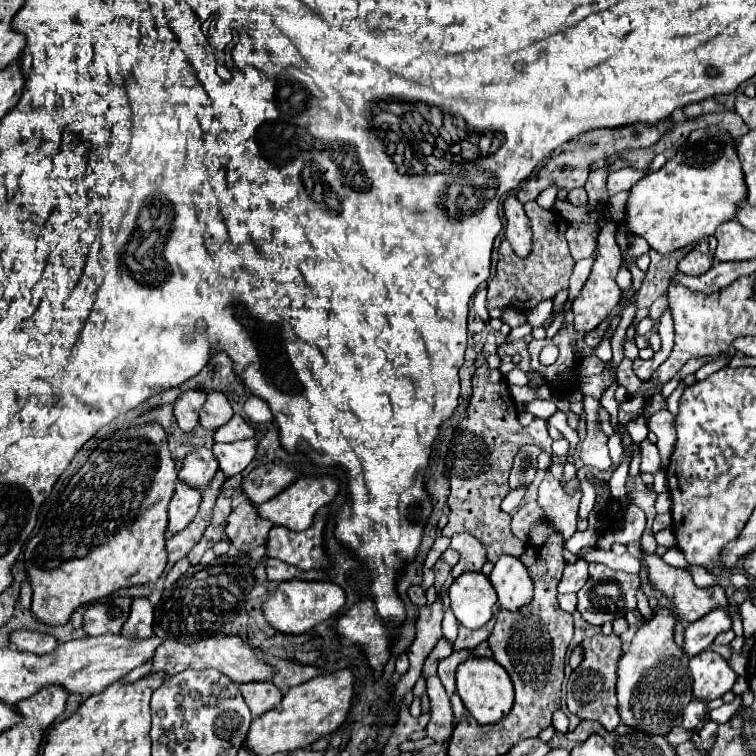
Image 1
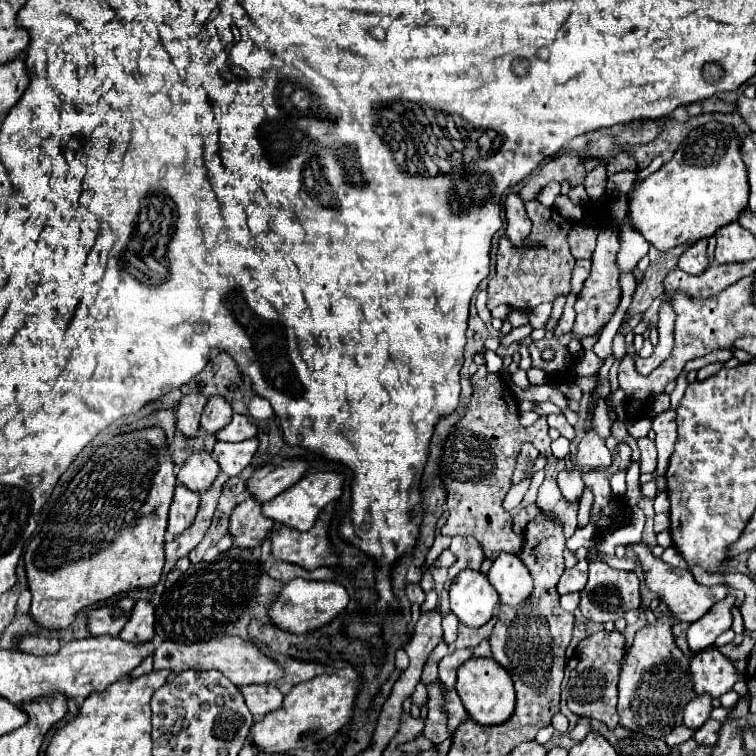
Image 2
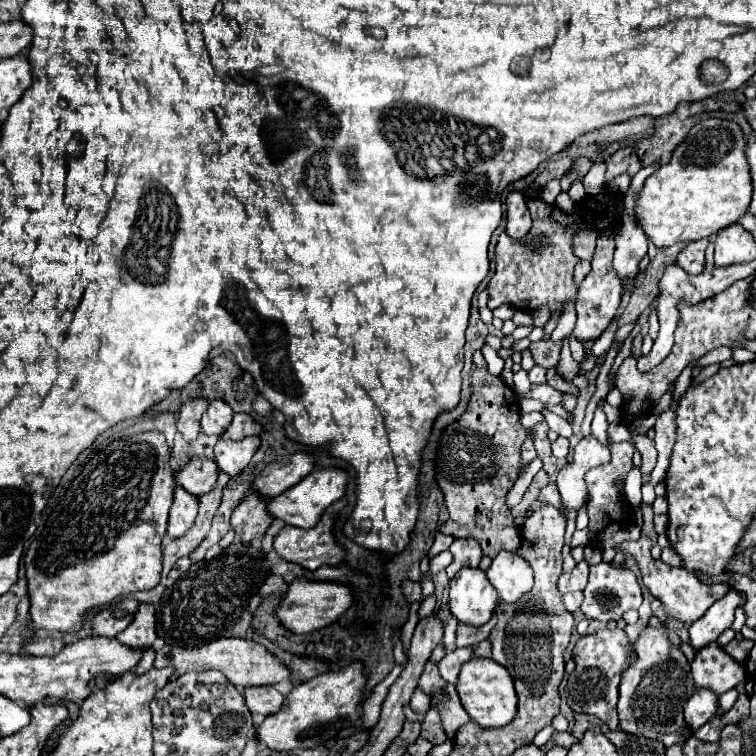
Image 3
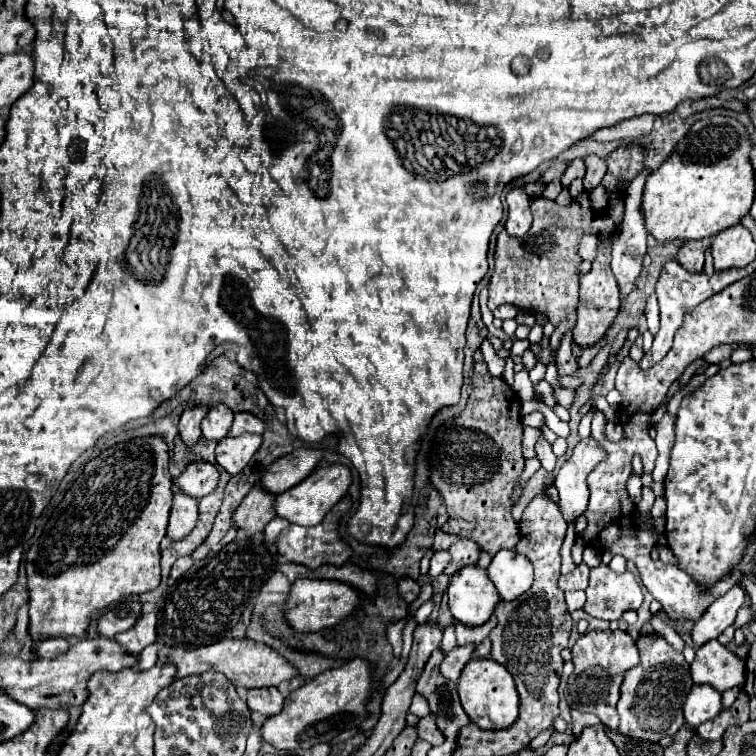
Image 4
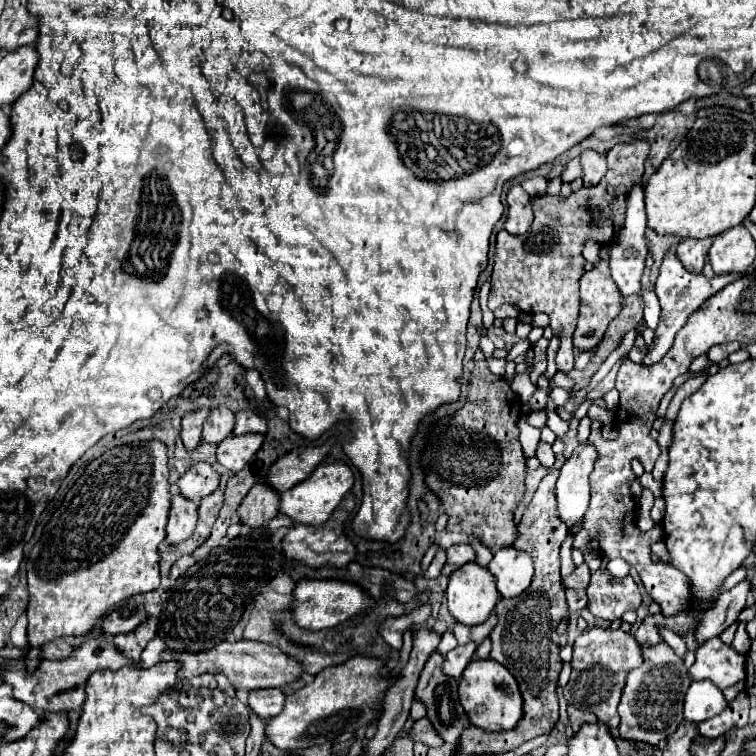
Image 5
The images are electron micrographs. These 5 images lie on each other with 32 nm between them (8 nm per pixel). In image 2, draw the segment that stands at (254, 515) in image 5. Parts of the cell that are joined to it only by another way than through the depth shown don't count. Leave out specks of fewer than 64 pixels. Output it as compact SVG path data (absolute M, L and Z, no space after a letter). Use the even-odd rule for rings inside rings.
M250 496L240 502L230 514L228 534L238 548L256 548L268 538L270 528L274 526L272 520L264 518L260 512L260 502L254 502Z

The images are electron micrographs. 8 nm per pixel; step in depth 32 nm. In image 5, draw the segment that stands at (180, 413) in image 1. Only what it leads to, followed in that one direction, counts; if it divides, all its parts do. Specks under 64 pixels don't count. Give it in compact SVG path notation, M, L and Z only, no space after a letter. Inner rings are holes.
M194 410L182 416L182 432L180 438L188 452L192 452L202 440L202 424L208 418L208 410Z

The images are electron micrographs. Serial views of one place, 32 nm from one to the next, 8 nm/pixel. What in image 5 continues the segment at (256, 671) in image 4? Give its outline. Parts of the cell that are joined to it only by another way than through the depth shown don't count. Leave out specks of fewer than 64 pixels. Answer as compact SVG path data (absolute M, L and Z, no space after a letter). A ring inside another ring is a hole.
M224 640L224 642L220 642L220 644L212 646L212 648L200 650L196 654L166 648L160 654L160 660L164 660L164 662L168 662L168 660L178 662L180 664L178 676L182 676L182 678L192 678L192 676L198 676L198 674L204 674L204 672L220 672L234 684L234 688L246 688L246 690L278 688L278 686L290 684L294 680L300 680L300 676L304 674L300 662L296 662L290 656L284 656L272 644L254 642L254 640L240 640L240 642Z

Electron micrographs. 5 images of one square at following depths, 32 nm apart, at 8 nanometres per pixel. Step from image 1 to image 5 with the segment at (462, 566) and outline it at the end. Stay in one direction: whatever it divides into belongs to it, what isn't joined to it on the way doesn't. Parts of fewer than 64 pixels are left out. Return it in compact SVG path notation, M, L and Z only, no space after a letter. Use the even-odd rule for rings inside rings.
M454 544L448 548L448 562L442 568L442 574L450 576L454 570L458 570L460 566L464 566L468 562L476 562L476 552L474 552L472 544Z

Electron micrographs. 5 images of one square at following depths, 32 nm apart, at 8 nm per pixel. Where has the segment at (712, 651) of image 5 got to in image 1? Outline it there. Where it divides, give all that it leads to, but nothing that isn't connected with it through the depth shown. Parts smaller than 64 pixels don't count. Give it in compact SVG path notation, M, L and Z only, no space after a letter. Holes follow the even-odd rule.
M710 650L700 652L700 656L694 656L690 660L690 670L694 674L694 698L706 702L724 696L728 690L732 690L732 684L738 678L728 666L728 662Z

